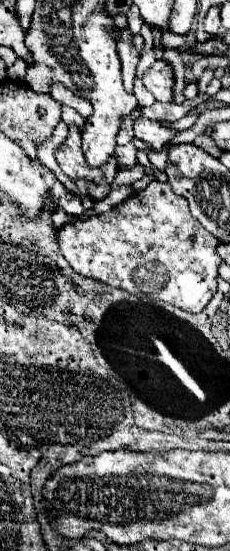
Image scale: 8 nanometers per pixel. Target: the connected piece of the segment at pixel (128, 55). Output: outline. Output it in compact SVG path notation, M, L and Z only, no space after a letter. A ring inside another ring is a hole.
M123 29L123 39L117 43L119 59L123 65L123 87L127 93L133 91L133 81L135 81L135 67L139 63L139 51L131 47L131 33L129 29Z

